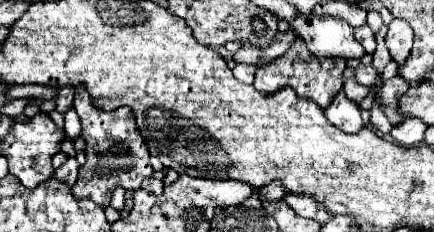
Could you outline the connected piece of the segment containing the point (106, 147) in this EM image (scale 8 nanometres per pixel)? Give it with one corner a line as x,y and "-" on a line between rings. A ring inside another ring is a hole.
80,84
74,88
74,110
80,116
82,122
82,138
86,140
86,164
80,168
78,180
72,186
74,196
94,200
96,204
102,204
104,208
110,204
110,196
114,188
122,186
126,190
138,190
142,180
152,174
150,166
150,152
140,136
134,114
130,108
120,106
116,110
102,110
92,102
92,96
88,94
86,86

